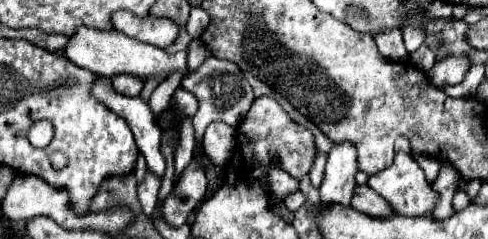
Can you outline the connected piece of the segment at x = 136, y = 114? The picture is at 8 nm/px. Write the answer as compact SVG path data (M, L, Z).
M101 77L91 83L91 95L95 99L103 101L103 105L107 109L119 113L127 121L127 125L135 133L135 141L137 141L139 151L147 159L149 169L157 177L163 177L163 173L165 173L165 159L163 159L163 155L159 151L161 129L155 123L149 105L141 97L125 97L125 95L117 93L111 87L111 81L109 79L101 79Z

